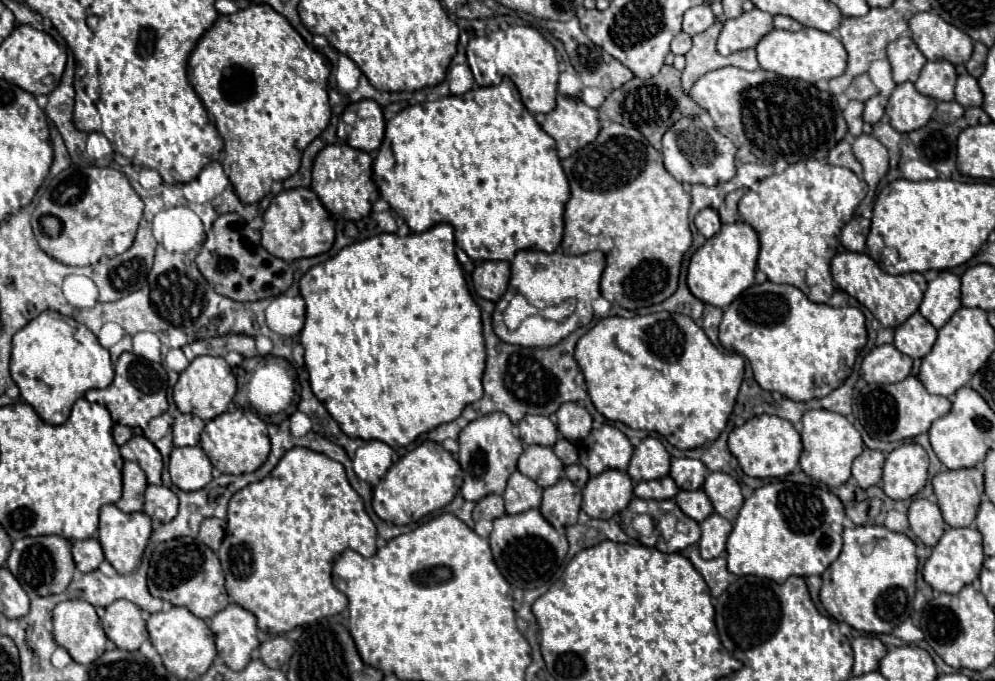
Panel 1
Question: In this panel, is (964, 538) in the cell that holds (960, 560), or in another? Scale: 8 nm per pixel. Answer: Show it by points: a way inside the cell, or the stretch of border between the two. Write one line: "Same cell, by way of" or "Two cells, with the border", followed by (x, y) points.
Same cell, by way of (960, 549)

